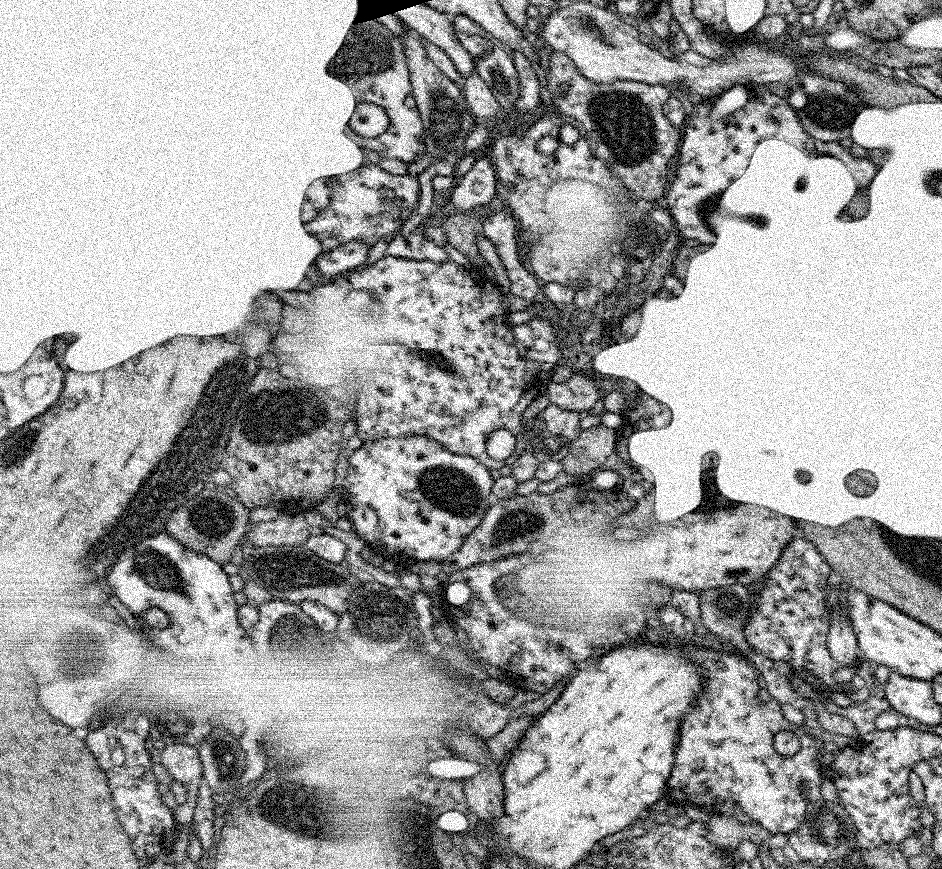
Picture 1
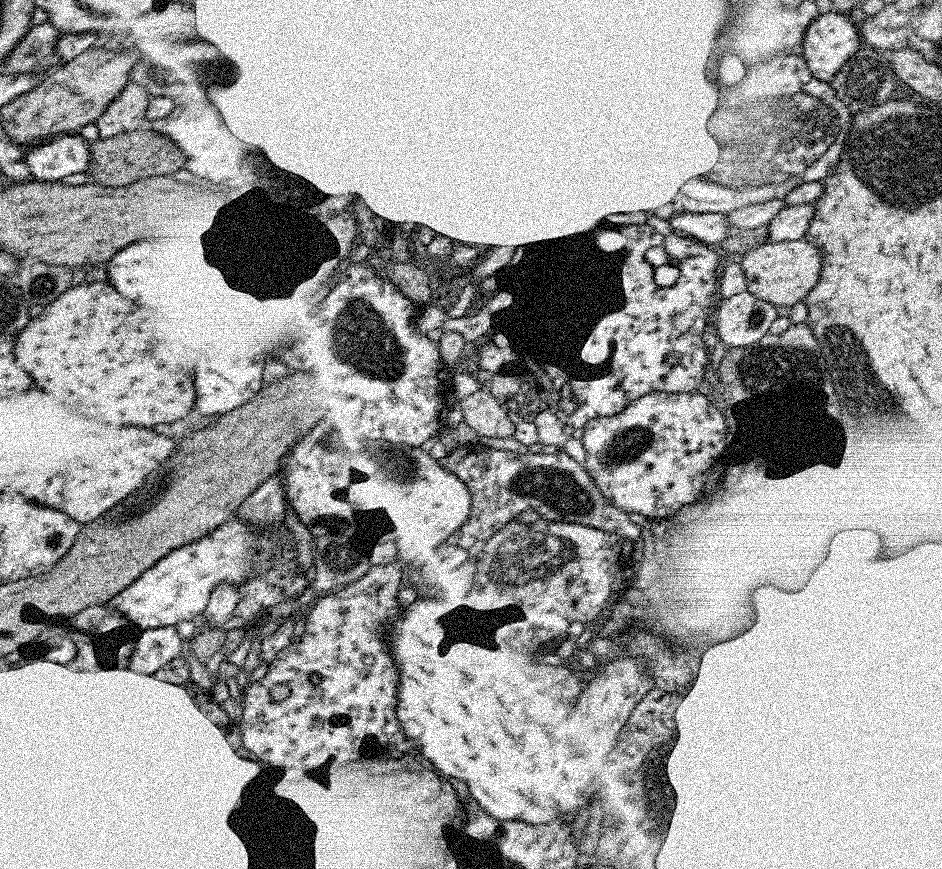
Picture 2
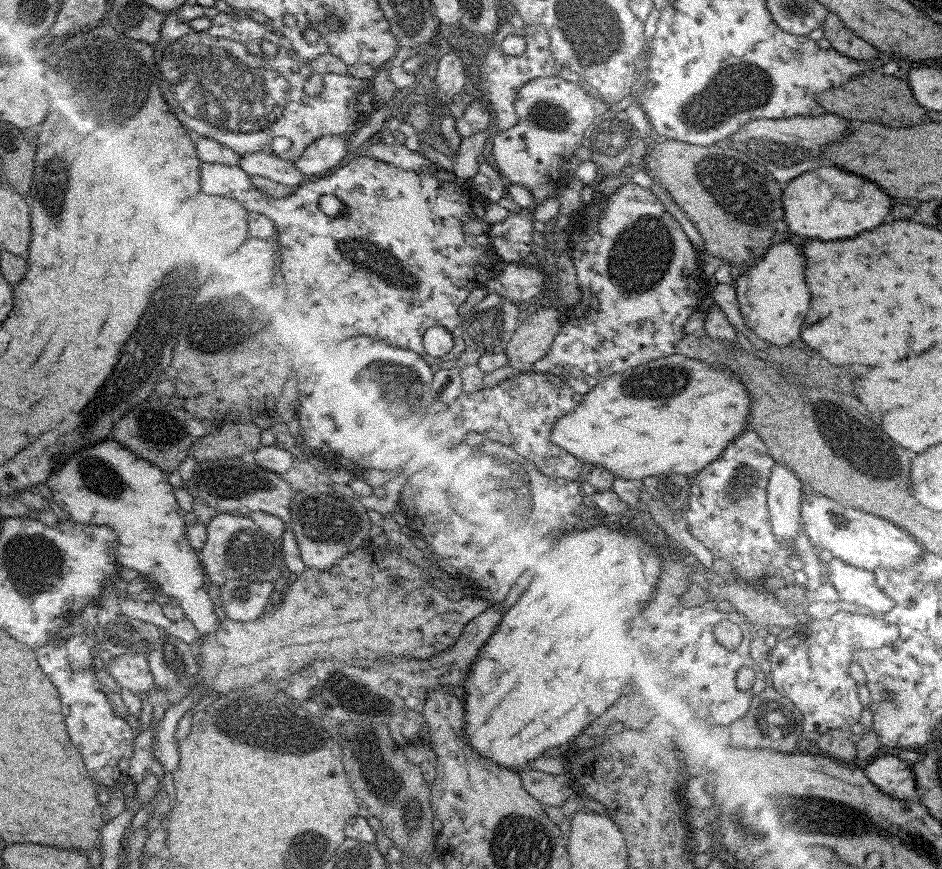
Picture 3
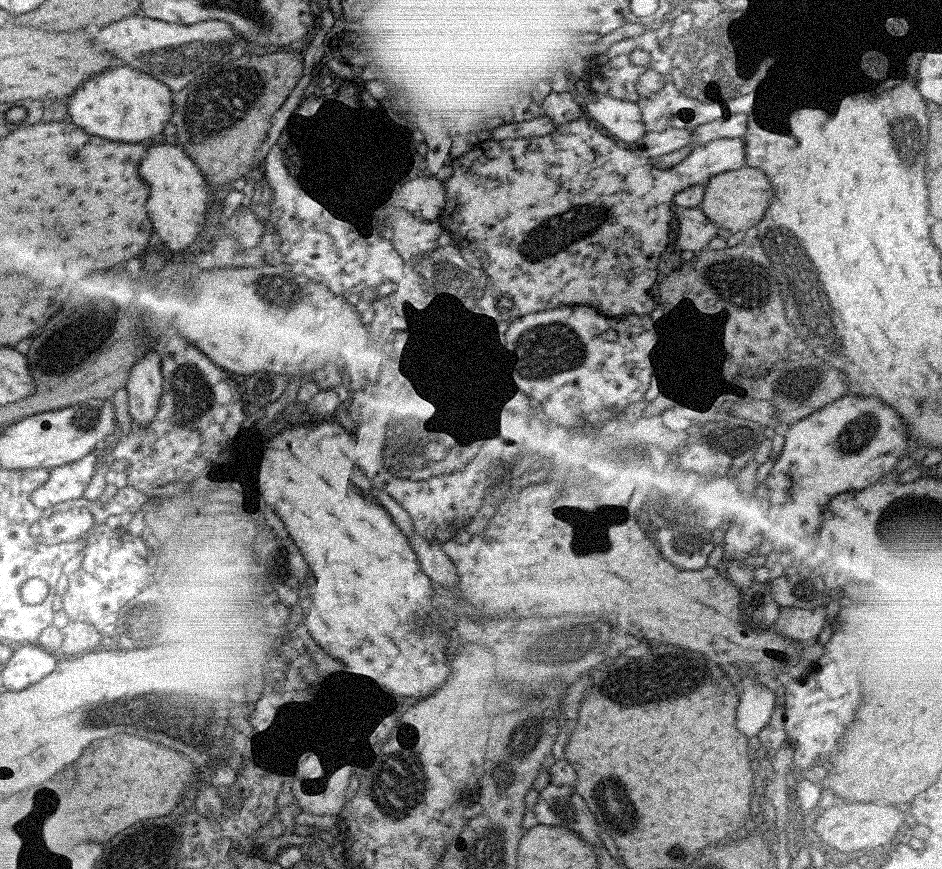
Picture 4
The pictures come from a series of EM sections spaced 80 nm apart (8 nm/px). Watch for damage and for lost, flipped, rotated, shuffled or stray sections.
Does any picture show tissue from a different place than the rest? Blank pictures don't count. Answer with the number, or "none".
none

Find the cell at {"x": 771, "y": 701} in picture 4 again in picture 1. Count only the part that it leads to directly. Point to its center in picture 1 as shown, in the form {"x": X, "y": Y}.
{"x": 161, "y": 574}

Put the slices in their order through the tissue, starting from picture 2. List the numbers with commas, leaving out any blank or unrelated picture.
2, 1, 3, 4

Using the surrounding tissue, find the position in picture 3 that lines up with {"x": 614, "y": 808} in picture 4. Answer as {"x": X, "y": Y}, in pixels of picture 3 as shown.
{"x": 302, "y": 859}

